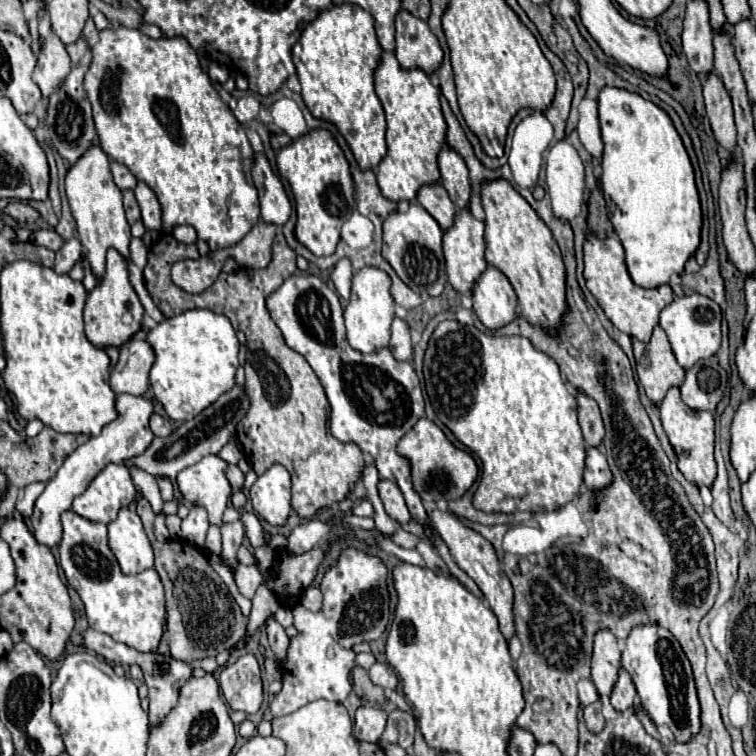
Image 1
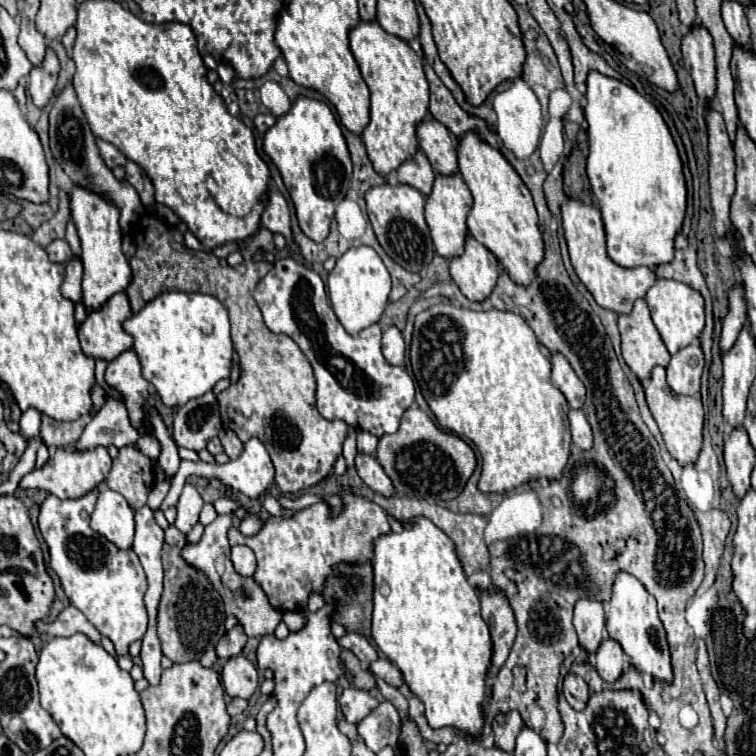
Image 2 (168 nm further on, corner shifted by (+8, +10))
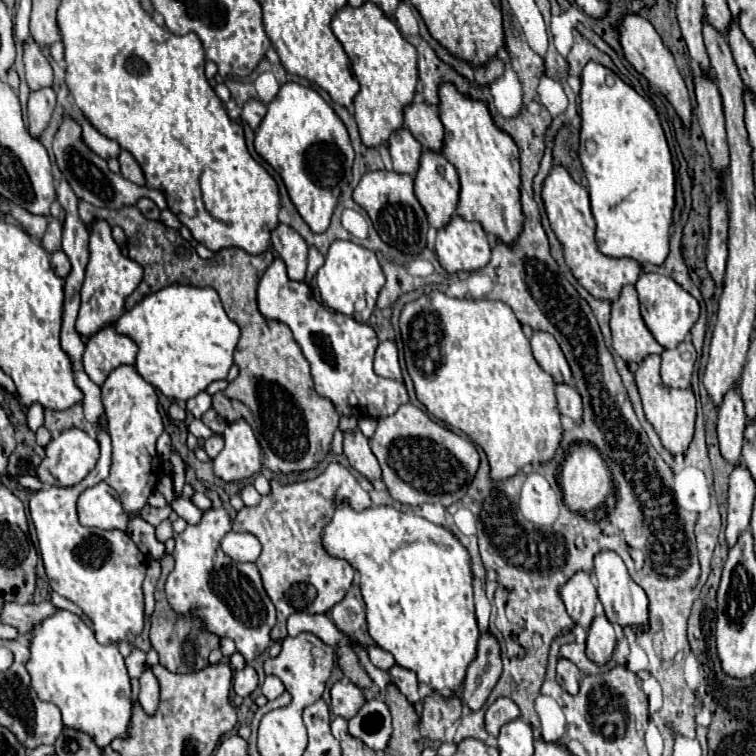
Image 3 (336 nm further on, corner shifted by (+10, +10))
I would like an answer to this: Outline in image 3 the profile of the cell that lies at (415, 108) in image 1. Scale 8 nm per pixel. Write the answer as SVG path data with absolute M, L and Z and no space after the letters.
M370 1L358 9L346 5L342 11L338 11L332 19L332 31L338 37L338 41L342 43L346 55L350 57L352 69L360 81L360 93L354 99L354 119L356 119L358 129L360 129L362 143L368 149L388 147L390 135L404 125L404 109L414 101L416 83L418 83L416 49L402 37L402 33L396 29L392 19L384 17L384 13Z

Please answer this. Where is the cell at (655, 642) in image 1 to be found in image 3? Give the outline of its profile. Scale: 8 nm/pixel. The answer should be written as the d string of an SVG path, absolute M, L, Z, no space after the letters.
M602 551L594 559L594 575L598 579L598 597L604 605L604 615L612 625L624 627L636 627L640 631L646 631L650 625L650 605L648 605L648 595L646 591L634 583L630 577L624 561L614 553L614 551Z

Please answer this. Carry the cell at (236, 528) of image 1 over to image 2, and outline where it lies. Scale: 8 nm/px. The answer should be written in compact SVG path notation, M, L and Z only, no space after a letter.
M218 515L204 529L204 535L200 537L198 543L186 543L182 547L182 559L190 567L206 573L212 589L224 601L226 615L228 617L236 617L236 621L242 627L242 631L246 633L246 637L266 637L266 635L272 635L276 625L282 621L282 613L268 603L266 593L262 591L262 587L252 577L240 577L238 571L234 569L234 565L230 561L230 545L228 545L228 537L226 537L230 527L232 527L232 515Z

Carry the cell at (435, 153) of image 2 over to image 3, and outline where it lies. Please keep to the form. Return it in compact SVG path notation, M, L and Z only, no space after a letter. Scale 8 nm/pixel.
M412 103L404 109L404 127L420 141L424 151L444 151L444 127L438 107L428 103Z

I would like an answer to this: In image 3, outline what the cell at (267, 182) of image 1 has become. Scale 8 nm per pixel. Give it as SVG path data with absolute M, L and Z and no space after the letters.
M278 223L278 227L272 229L272 247L288 265L288 277L302 281L306 275L306 265L308 265L306 241L290 225Z

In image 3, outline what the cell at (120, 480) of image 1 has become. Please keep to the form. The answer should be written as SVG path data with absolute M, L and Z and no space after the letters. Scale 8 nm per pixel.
M80 429L62 431L46 445L46 457L36 467L42 483L72 487L80 483L100 457L100 445Z

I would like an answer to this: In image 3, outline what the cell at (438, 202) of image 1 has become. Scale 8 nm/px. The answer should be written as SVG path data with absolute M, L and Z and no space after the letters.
M400 129L392 133L388 141L388 149L394 161L394 171L396 173L406 173L406 175L416 175L420 157L422 157L422 145L408 133L408 129Z

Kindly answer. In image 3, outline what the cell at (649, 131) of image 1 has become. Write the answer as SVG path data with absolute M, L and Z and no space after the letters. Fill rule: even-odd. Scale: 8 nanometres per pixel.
M590 61L582 71L580 91L580 161L588 179L588 193L592 215L596 219L596 245L598 249L614 259L630 257L640 263L662 265L668 257L670 225L676 195L676 175L672 155L666 143L666 135L654 107L640 97L630 85L600 63ZM594 143L594 153L588 153L586 145Z

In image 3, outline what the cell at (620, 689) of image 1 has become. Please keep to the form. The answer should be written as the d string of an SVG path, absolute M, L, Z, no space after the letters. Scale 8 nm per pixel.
M598 613L590 625L590 631L588 631L586 655L596 665L604 667L612 659L614 647L616 647L616 629L604 617L604 613Z

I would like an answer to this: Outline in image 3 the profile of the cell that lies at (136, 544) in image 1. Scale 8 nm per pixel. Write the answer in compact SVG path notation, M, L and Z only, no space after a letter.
M104 481L86 489L78 501L78 517L84 527L98 529L120 529L128 527L128 513L122 509L118 493Z

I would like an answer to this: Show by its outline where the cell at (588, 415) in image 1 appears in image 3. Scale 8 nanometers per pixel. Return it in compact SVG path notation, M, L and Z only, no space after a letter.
M536 331L530 339L530 345L532 345L532 353L534 353L538 365L548 375L552 375L552 379L556 383L574 385L574 377L572 377L572 371L568 367L568 361L564 357L560 345L556 343L556 339L550 333Z

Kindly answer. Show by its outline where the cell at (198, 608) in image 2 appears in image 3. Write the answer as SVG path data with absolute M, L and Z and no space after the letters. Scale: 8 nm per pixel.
M166 553L160 563L162 563L162 575L158 579L158 585L156 585L156 609L150 617L150 641L152 641L152 647L158 651L160 655L160 663L172 671L172 673L194 673L194 671L200 671L208 665L208 655L212 649L220 647L220 637L216 633L210 633L204 629L204 623L200 621L200 617L196 615L196 611L188 611L186 615L178 615L166 601L166 593L164 593L164 583L166 583L166 577L168 573L172 571L172 555Z

